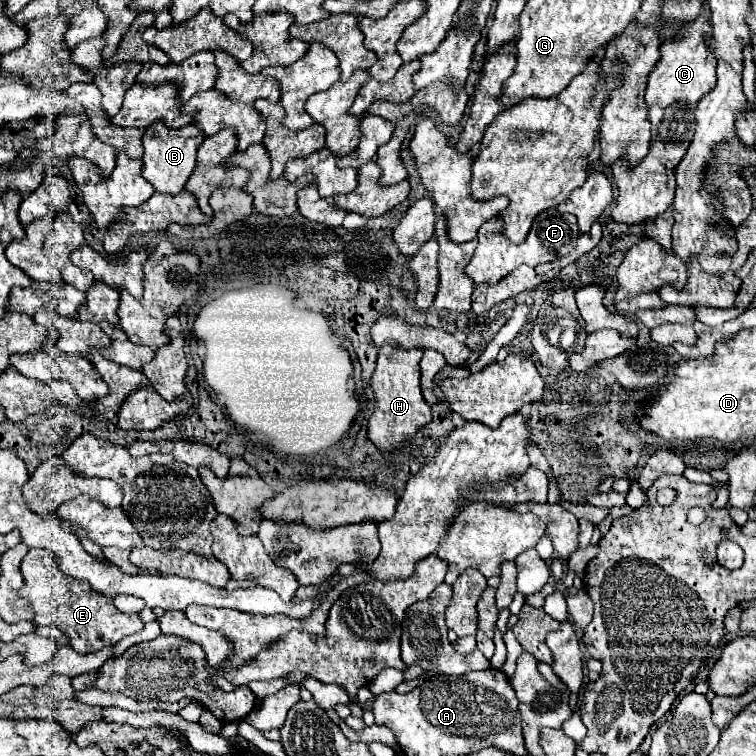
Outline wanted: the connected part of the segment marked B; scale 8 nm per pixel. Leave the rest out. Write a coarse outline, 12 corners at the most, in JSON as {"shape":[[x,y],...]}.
{"shape":[[192,123],[146,129],[142,175],[180,193],[206,135]]}

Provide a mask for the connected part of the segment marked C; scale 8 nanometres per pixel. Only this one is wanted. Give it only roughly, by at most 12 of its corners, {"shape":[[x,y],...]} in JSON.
{"shape":[[710,7],[666,41],[646,101],[656,129],[664,109],[698,103],[716,85]]}

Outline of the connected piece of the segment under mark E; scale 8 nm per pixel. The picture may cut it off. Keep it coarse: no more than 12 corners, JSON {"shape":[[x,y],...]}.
{"shape":[[32,547],[20,597],[36,625],[56,625],[78,653],[144,627],[112,597],[68,577]]}

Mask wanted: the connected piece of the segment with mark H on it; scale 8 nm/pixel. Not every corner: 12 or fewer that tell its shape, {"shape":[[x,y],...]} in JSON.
{"shape":[[378,347],[368,439],[390,451],[430,423],[424,349]]}

